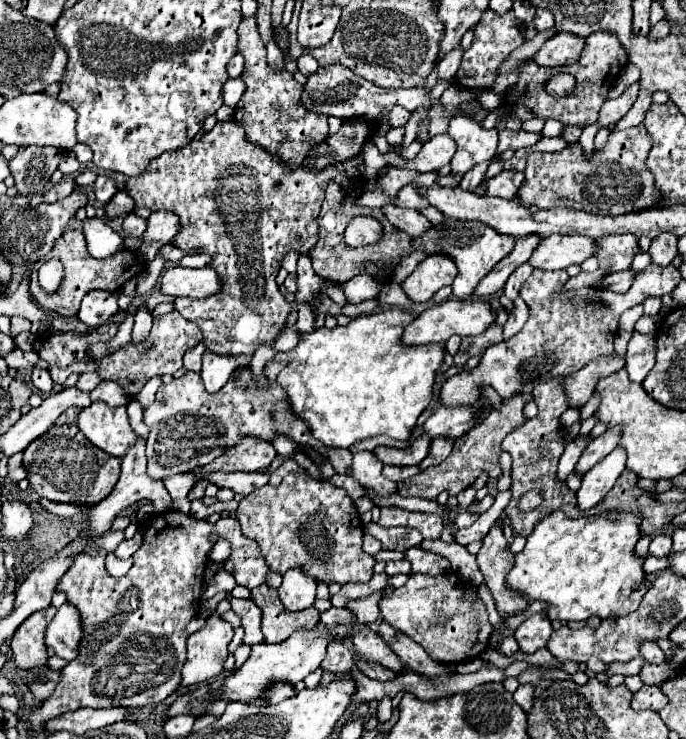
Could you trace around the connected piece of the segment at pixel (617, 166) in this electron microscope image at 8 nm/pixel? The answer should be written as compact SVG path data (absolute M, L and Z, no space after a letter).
M638 125L618 133L610 133L604 149L596 151L590 161L582 157L580 143L570 143L560 153L532 153L528 157L524 181L516 193L516 199L524 207L570 207L600 215L624 215L638 209L648 209L658 203L658 189L654 187L650 171L646 171L644 165L648 151L650 135L642 125Z

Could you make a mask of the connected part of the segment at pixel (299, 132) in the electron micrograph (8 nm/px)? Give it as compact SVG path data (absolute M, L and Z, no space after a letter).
M254 15L242 17L238 37L238 51L244 55L242 81L246 83L246 91L234 109L234 121L244 127L252 143L280 155L286 163L292 163L292 167L300 167L306 159L310 143L318 143L328 137L328 117L304 109L300 103L304 87L288 71L278 73L268 65L266 47L260 39Z

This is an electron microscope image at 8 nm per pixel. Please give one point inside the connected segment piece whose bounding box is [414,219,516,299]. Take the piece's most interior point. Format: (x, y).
(476, 249)

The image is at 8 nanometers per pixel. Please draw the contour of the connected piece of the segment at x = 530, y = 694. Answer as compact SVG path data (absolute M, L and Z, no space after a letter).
M520 685L514 691L514 701L528 713L532 707L532 699L534 699L534 685Z

